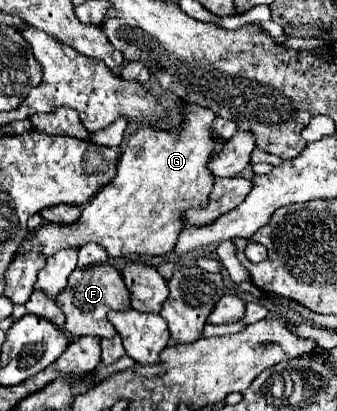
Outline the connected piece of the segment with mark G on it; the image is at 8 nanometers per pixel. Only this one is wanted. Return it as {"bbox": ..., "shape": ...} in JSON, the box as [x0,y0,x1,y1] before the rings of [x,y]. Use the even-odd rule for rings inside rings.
{"bbox":[17,104,215,260],"shape":[[[183,104],[183,116],[185,124],[179,132],[137,130],[119,158],[115,178],[85,204],[79,222],[75,226],[45,224],[37,228],[21,242],[17,254],[29,254],[41,246],[41,256],[49,258],[63,248],[81,248],[89,242],[103,246],[109,258],[135,260],[139,256],[165,256],[171,252],[185,226],[185,212],[207,206],[207,196],[215,180],[207,170],[215,148],[211,128],[215,114],[195,104]]]}

